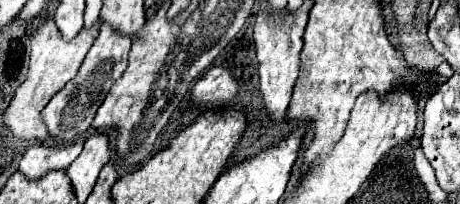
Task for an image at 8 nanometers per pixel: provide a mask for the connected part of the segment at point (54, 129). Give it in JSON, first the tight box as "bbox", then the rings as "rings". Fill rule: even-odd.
{"bbox":[42,25,132,145],"rings":[[[106,25],[100,27],[100,35],[96,37],[92,49],[88,51],[86,61],[82,63],[78,75],[72,81],[68,81],[42,111],[42,119],[48,127],[48,135],[54,137],[58,145],[70,145],[76,141],[76,137],[82,137],[90,129],[90,121],[94,119],[98,105],[102,105],[102,97],[106,97],[112,83],[122,77],[128,65],[130,45],[132,41],[126,41],[126,37],[114,37],[114,33],[106,29]]]}

